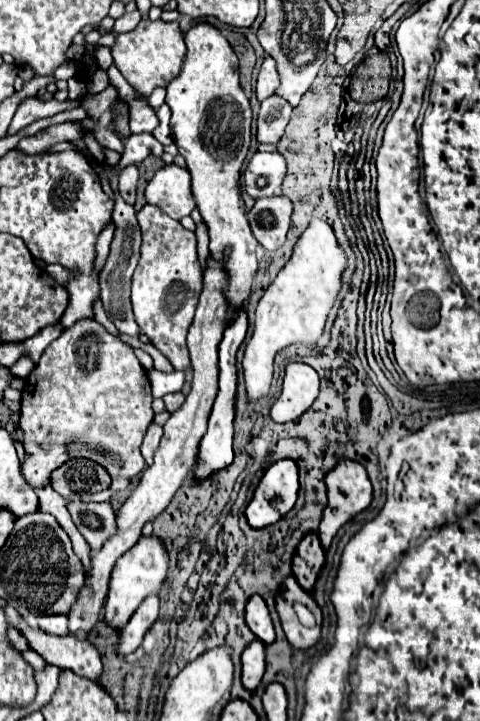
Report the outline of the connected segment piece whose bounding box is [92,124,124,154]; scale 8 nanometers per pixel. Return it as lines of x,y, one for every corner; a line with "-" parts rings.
94,124
94,136
96,136
96,140
102,144
102,146
106,146
106,148
112,148
112,150
118,150
120,154
122,154
122,148
124,148
124,144
122,144
122,140
118,138
118,136
114,136
108,128
102,128
100,124

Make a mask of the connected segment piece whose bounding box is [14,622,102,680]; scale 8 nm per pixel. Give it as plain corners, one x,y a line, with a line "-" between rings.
26,622
14,624
24,632
28,638
28,644
32,650
36,650
48,664
54,664
58,668
70,668
80,676
86,676
90,680
98,680
102,674
102,662
100,652
88,642
88,640
76,640
74,636
50,636
44,634
40,628
34,630

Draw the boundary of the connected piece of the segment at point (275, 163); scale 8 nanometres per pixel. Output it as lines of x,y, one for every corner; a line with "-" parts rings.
256,152
244,172
246,192
252,198
274,196
278,194
284,176
286,176
286,160
280,152
270,154

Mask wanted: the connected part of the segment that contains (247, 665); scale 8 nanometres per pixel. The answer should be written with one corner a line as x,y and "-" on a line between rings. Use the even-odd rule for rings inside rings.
254,640
242,654
242,684
248,690
256,690
266,672
266,644

